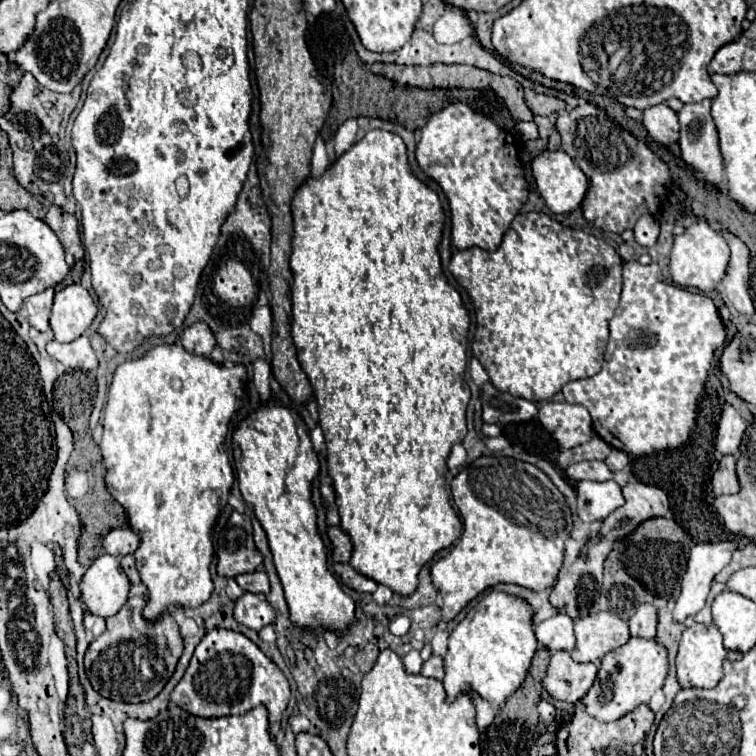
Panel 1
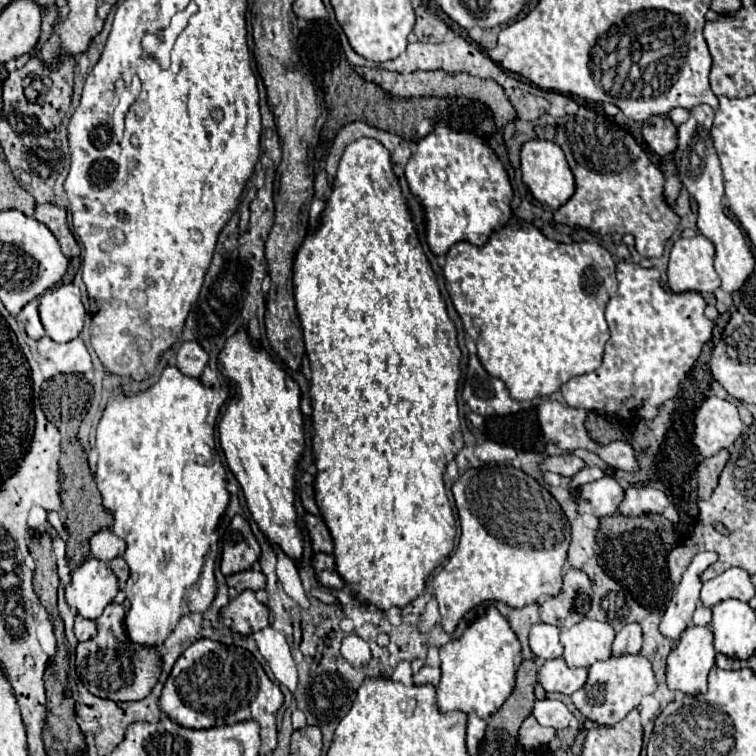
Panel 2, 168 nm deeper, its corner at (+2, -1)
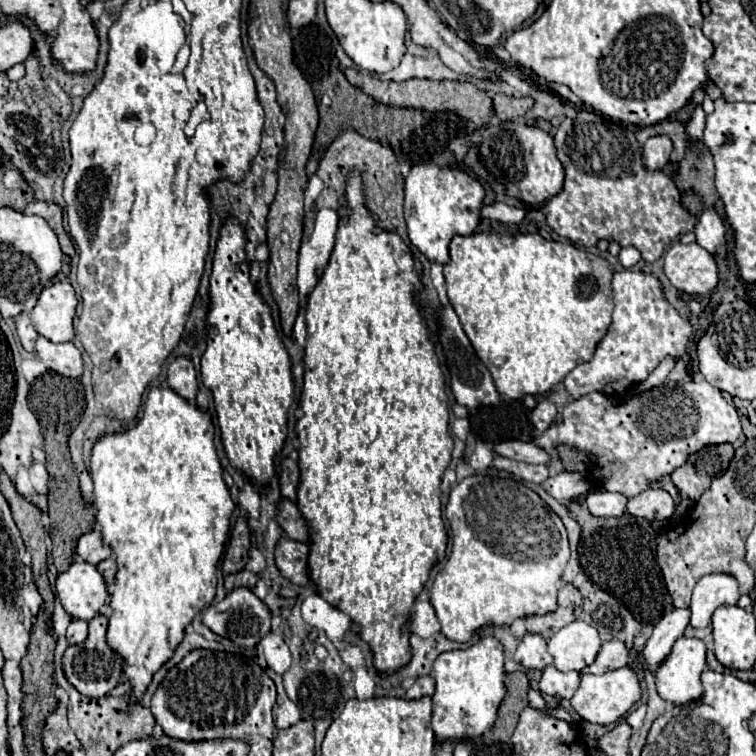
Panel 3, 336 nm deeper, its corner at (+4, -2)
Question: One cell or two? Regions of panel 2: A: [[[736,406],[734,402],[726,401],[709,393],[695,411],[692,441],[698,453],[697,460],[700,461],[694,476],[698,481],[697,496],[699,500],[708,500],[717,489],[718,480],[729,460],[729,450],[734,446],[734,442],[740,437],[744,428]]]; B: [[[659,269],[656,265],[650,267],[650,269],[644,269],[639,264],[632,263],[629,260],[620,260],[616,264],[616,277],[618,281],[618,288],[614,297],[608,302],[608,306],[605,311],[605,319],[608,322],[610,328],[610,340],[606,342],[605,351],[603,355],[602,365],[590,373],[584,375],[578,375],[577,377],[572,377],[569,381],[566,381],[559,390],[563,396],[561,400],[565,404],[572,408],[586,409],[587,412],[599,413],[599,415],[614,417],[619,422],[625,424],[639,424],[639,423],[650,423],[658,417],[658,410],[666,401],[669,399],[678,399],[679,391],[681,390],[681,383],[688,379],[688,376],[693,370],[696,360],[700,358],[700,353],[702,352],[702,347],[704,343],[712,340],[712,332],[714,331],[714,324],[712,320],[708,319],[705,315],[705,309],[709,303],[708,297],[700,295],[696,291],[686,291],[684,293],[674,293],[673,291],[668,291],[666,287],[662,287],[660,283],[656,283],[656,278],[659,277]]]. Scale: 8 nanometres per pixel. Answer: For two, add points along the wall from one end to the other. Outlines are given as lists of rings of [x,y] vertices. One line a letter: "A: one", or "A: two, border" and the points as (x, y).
A: two, border (728, 450), (721, 448), (711, 456), (705, 457), (700, 461)
B: one

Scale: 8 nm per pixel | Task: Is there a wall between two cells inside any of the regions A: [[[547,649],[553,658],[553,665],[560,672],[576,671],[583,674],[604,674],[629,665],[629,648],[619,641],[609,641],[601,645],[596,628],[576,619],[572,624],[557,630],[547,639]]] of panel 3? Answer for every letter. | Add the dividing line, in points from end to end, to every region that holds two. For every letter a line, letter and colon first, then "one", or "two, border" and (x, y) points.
A: two, border (601, 645), (593, 662), (586, 665), (580, 672)

